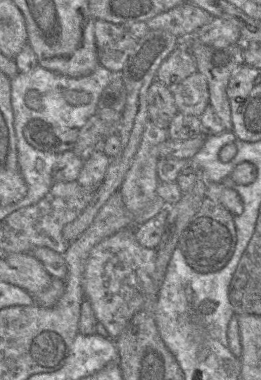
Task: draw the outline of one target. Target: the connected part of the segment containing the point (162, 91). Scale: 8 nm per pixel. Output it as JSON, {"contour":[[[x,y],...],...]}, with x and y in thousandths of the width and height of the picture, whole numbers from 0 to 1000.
{"contour":[[[594,211],[567,234],[563,292],[571,316],[621,339],[640,339],[682,297],[651,234],[605,211]]]}

